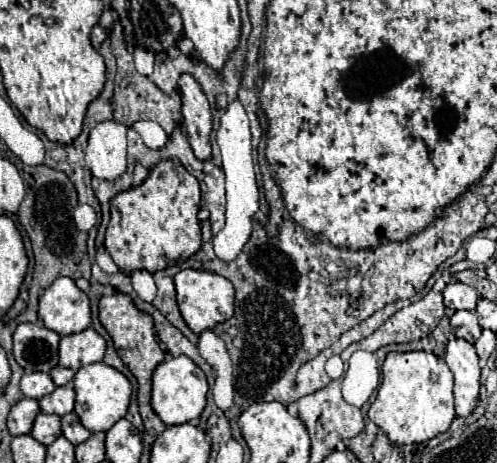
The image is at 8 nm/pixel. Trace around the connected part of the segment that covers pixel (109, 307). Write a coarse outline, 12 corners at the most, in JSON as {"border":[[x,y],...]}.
{"border":[[127,294],[103,296],[99,320],[139,382],[145,436],[167,426],[151,408],[165,360],[153,318]]}

